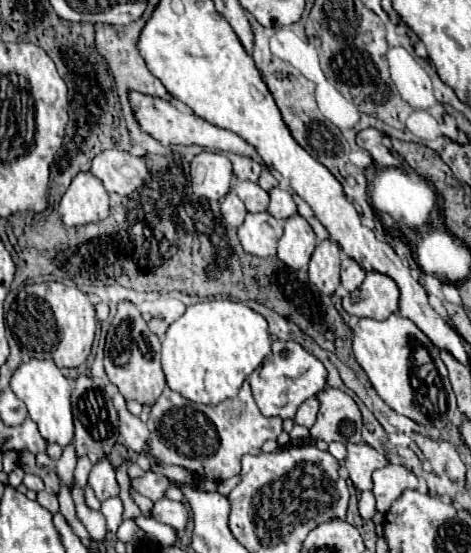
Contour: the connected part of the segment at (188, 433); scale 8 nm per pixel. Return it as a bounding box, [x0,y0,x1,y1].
[147,381,281,481]

